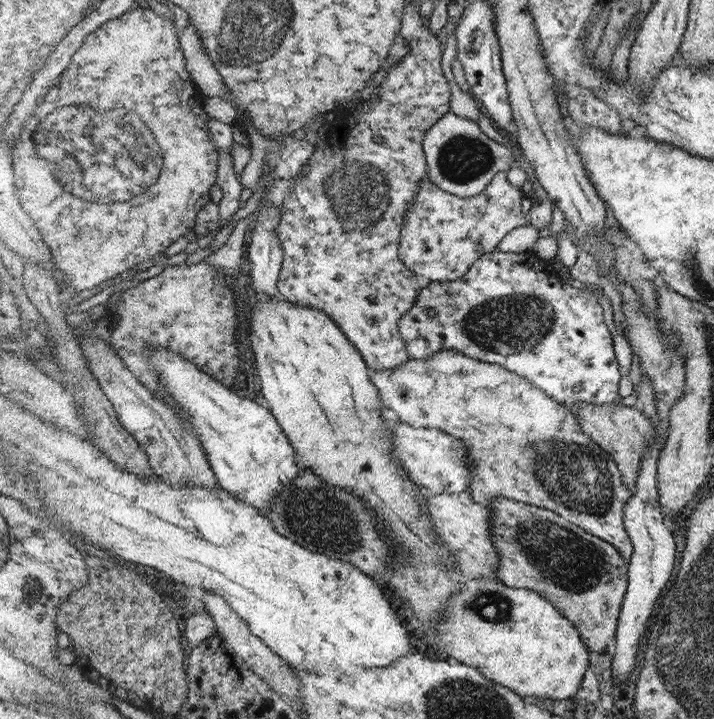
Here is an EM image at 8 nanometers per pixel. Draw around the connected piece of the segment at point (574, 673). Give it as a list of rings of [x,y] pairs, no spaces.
[[[472,578],[464,579],[464,583],[461,581],[461,588],[452,593],[447,601],[451,604],[435,628],[433,648],[438,648],[462,664],[479,669],[488,680],[507,685],[519,694],[566,700],[580,690],[588,668],[589,648],[575,624],[547,598],[531,589],[511,588],[498,580]]]

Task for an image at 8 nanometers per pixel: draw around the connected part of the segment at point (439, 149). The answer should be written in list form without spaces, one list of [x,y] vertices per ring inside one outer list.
[[[447,112],[439,123],[427,131],[423,151],[427,155],[427,178],[459,197],[480,194],[497,172],[510,170],[516,162],[510,146],[490,139],[476,122],[453,112]]]

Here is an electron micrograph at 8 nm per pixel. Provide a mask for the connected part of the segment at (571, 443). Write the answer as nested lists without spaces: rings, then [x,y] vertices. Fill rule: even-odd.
[[[450,350],[441,351],[426,359],[411,359],[408,363],[401,364],[400,367],[395,368],[395,370],[370,371],[370,378],[371,381],[374,382],[375,388],[379,390],[381,404],[386,408],[394,410],[401,420],[398,423],[392,420],[389,422],[385,421],[384,424],[392,433],[396,432],[394,432],[394,426],[390,426],[390,424],[408,423],[426,428],[436,428],[443,433],[464,441],[468,450],[468,458],[470,458],[468,465],[473,472],[471,474],[471,486],[468,491],[472,493],[474,499],[480,504],[488,507],[497,496],[503,496],[510,500],[546,508],[552,512],[556,512],[559,519],[563,519],[563,521],[569,524],[575,524],[586,532],[594,533],[596,536],[610,541],[628,561],[631,559],[631,556],[634,554],[634,545],[631,543],[631,537],[624,524],[624,507],[627,506],[627,502],[631,499],[633,492],[622,480],[622,473],[619,471],[611,454],[606,453],[606,451],[600,448],[600,446],[591,439],[591,436],[583,431],[583,427],[577,416],[563,404],[560,404],[555,398],[548,396],[544,391],[540,390],[540,388],[537,388],[534,384],[531,384],[530,381],[526,380],[526,378],[519,376],[518,373],[510,372],[510,370],[507,370],[507,368],[499,364],[476,361],[471,357],[465,357],[463,353],[452,352]]]

